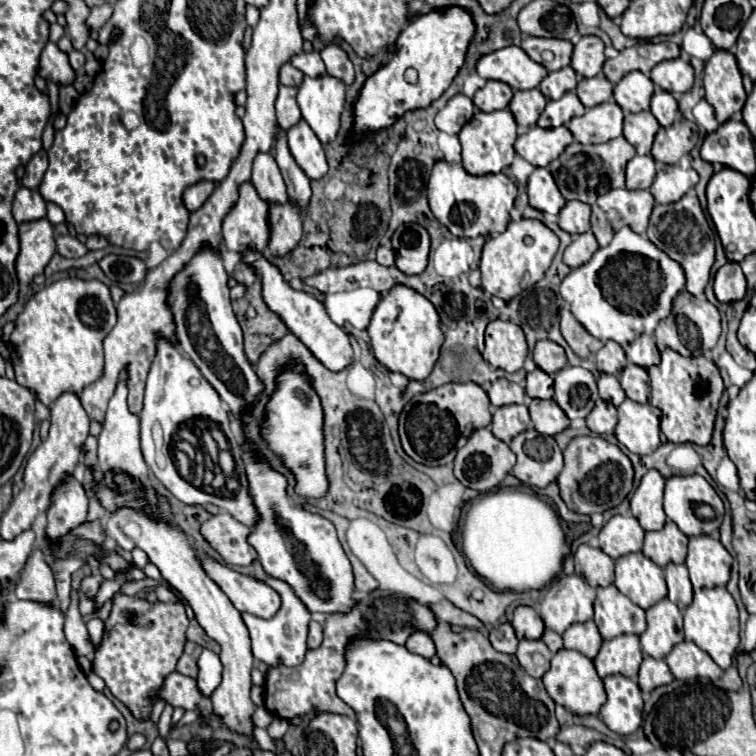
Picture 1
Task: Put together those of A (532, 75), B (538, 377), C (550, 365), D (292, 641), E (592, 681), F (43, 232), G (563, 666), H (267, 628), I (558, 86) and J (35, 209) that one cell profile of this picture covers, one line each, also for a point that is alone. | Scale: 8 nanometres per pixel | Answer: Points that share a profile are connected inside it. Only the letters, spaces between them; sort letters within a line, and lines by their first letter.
A
B
C
D H
E G
F
I
J

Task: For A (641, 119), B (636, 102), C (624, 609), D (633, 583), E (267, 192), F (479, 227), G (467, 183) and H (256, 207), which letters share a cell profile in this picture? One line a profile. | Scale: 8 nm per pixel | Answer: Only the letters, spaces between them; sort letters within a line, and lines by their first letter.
A
B
C
D
E
F G
H

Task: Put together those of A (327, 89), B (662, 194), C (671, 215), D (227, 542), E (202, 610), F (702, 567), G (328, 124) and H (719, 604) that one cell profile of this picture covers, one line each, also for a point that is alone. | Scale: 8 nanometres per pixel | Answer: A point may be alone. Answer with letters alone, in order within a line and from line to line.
A G
B
C
D
E
F
H

